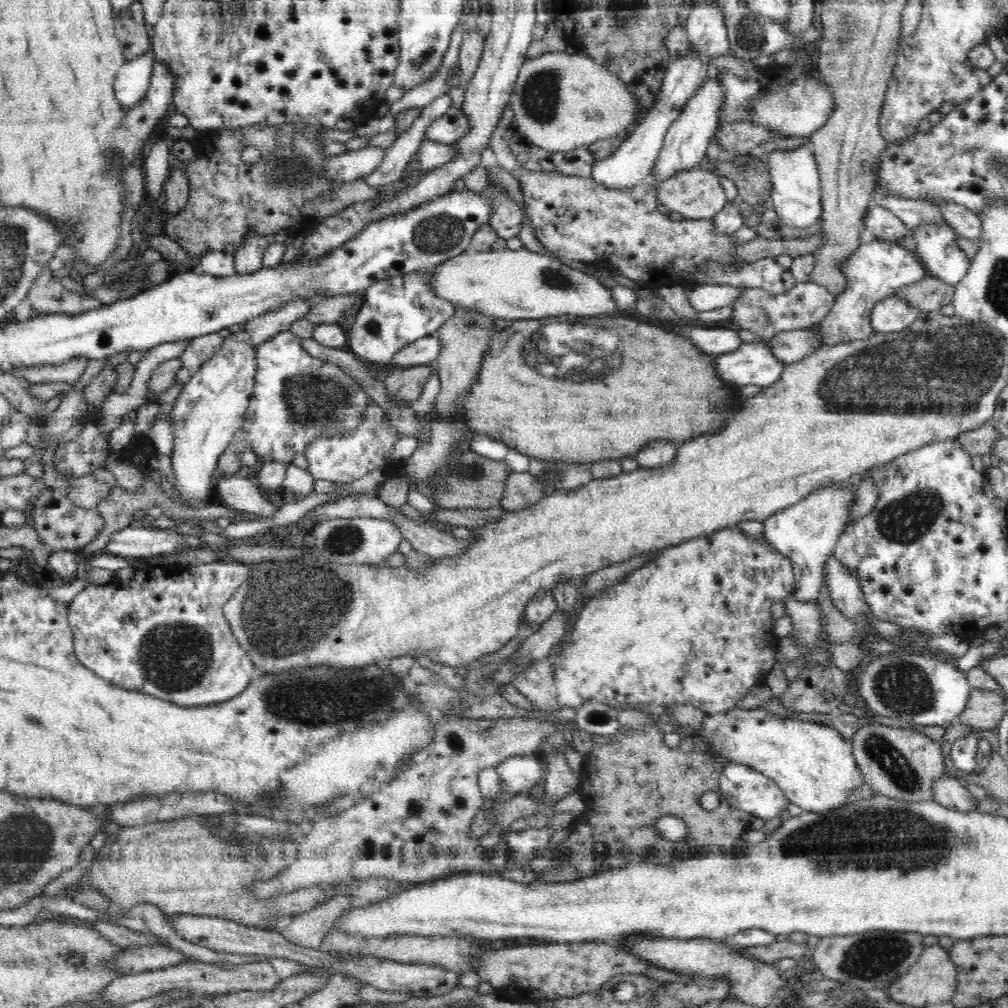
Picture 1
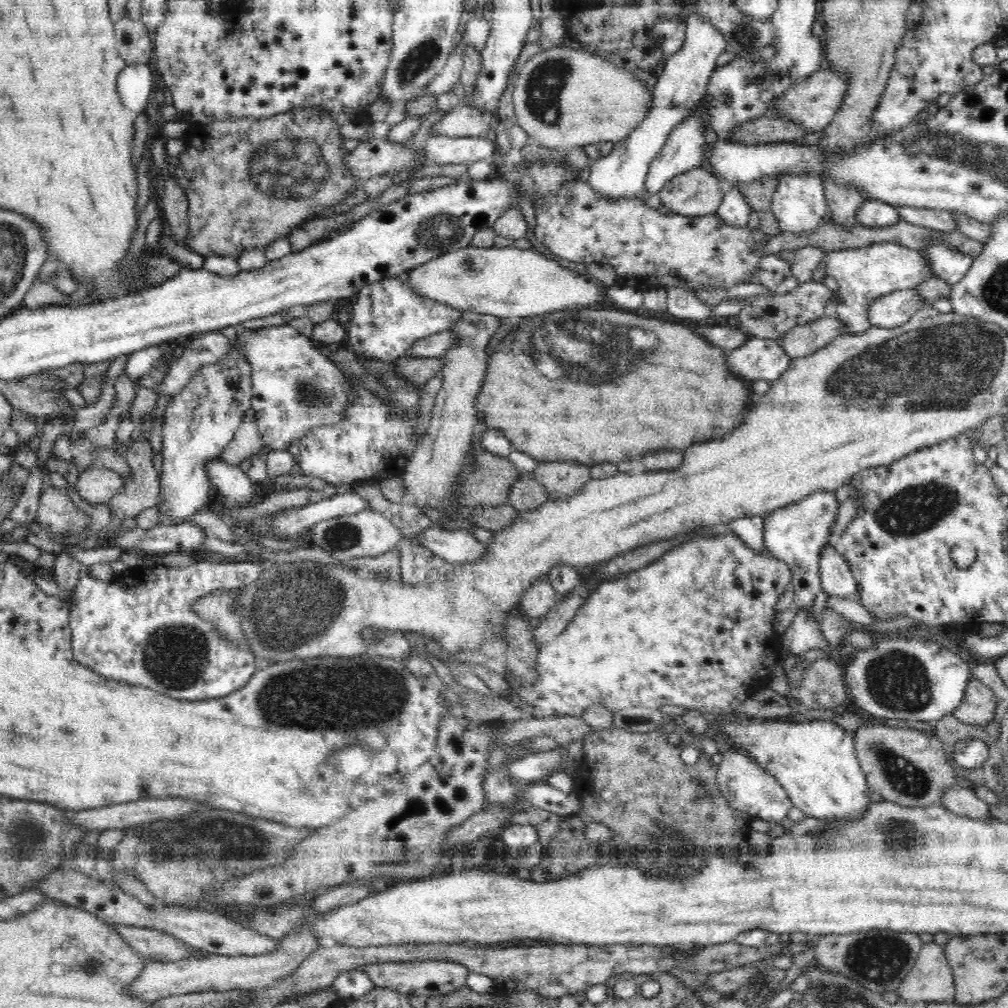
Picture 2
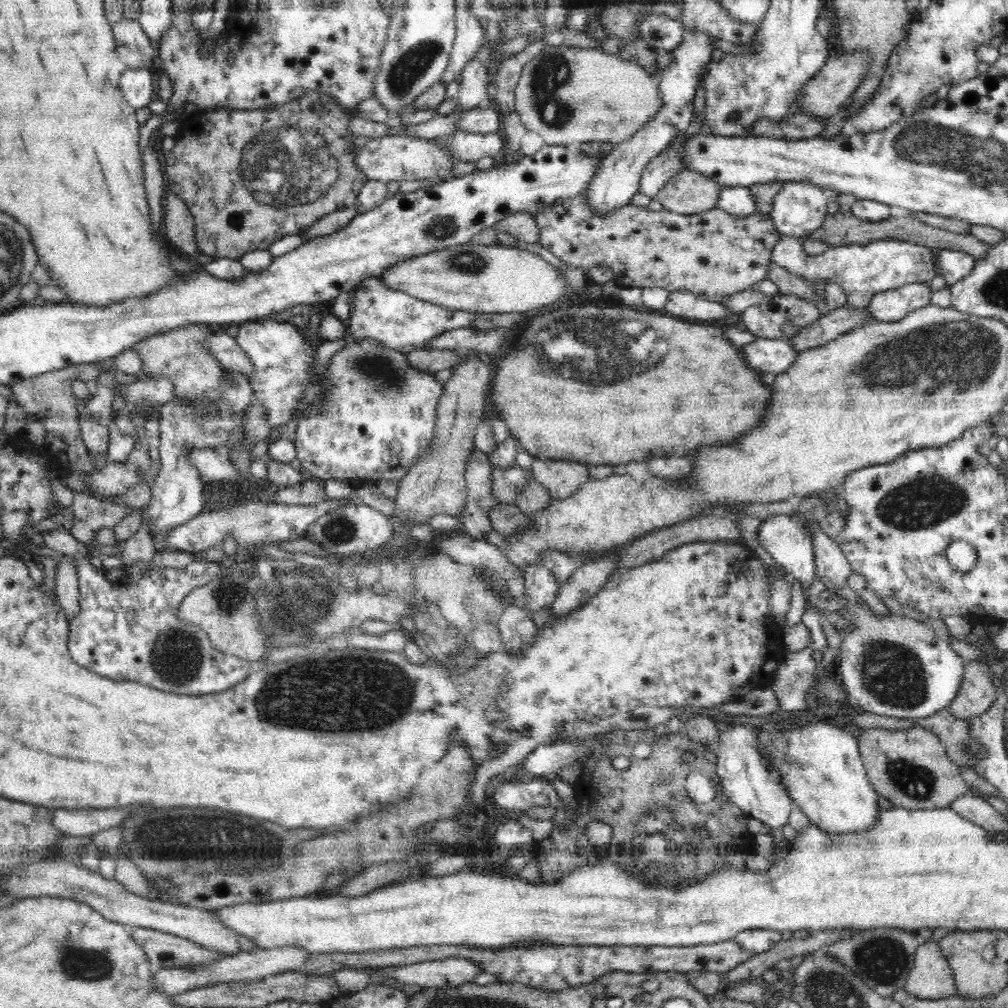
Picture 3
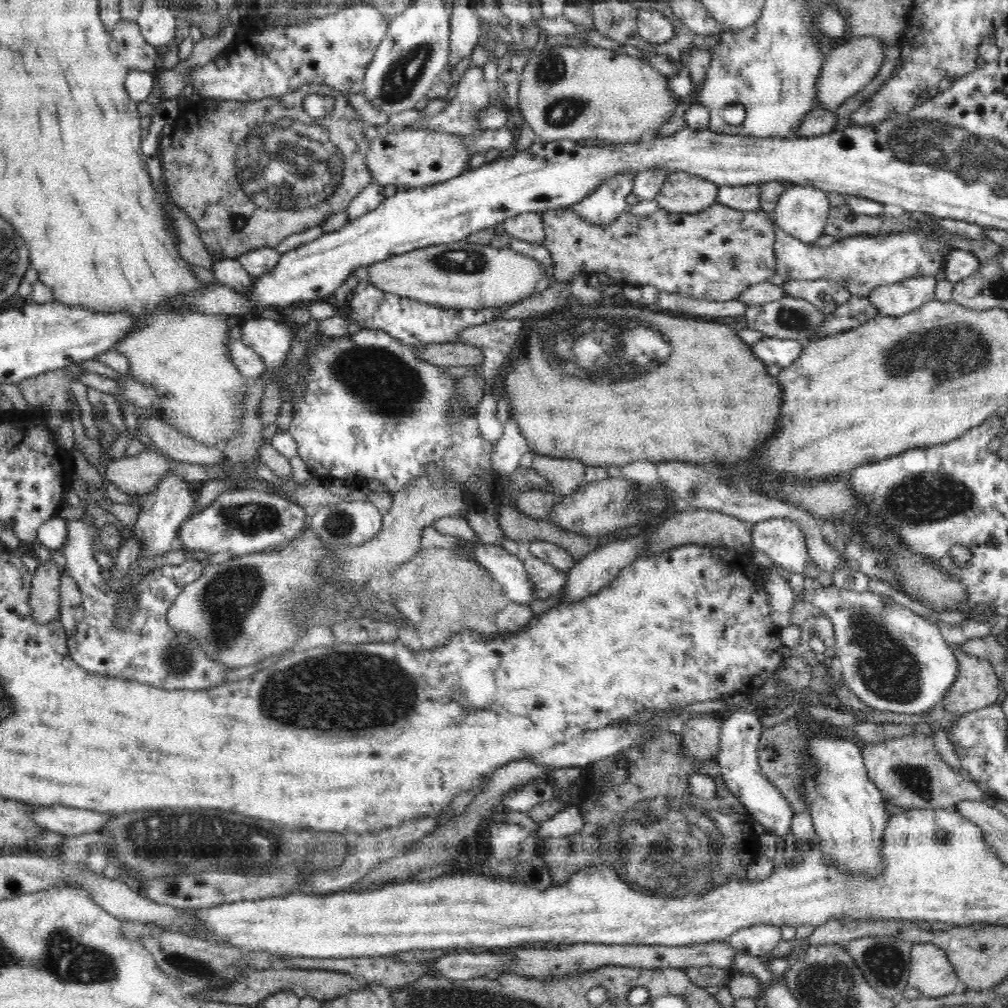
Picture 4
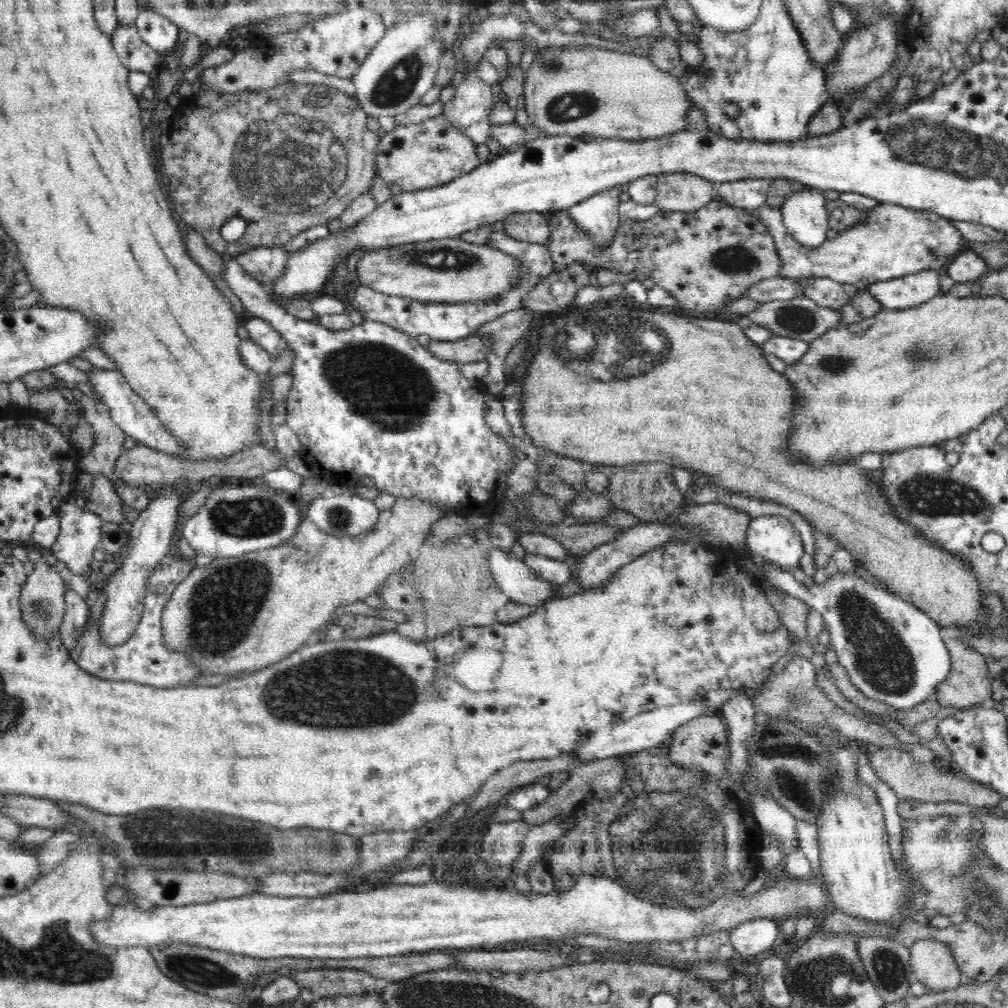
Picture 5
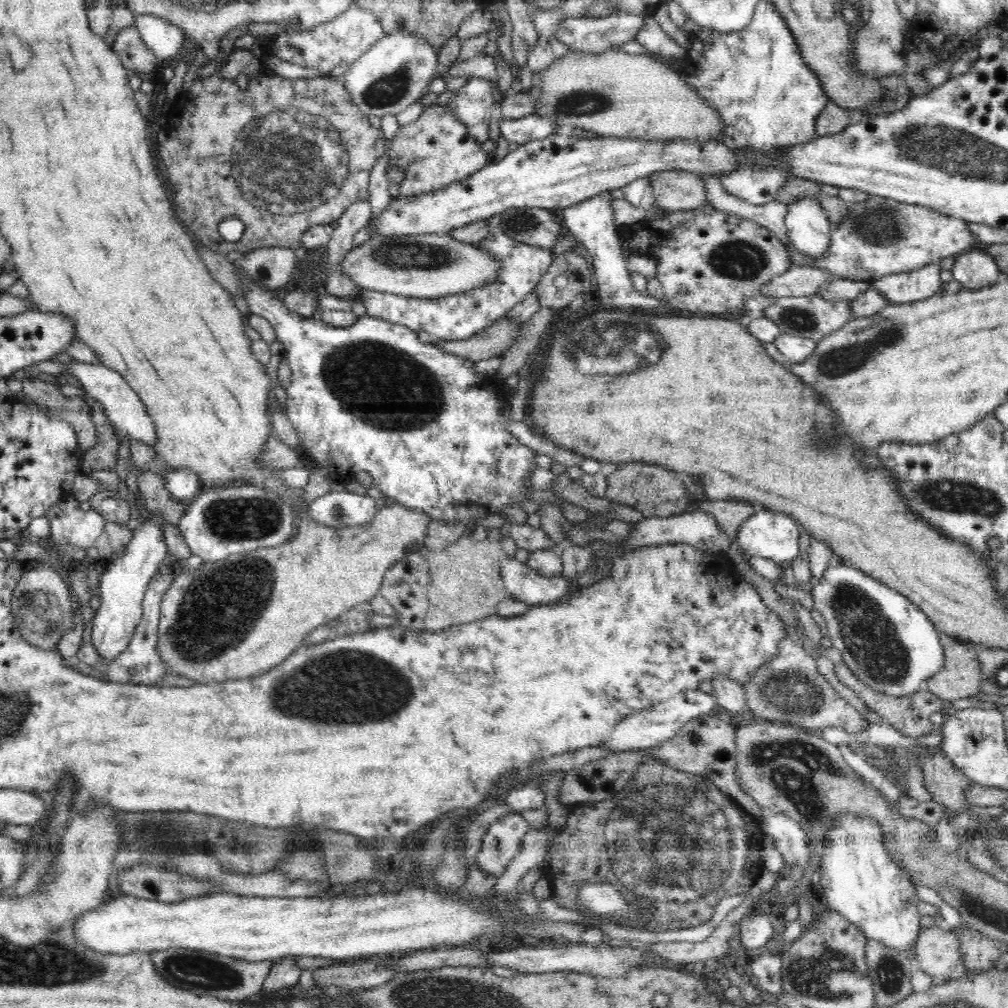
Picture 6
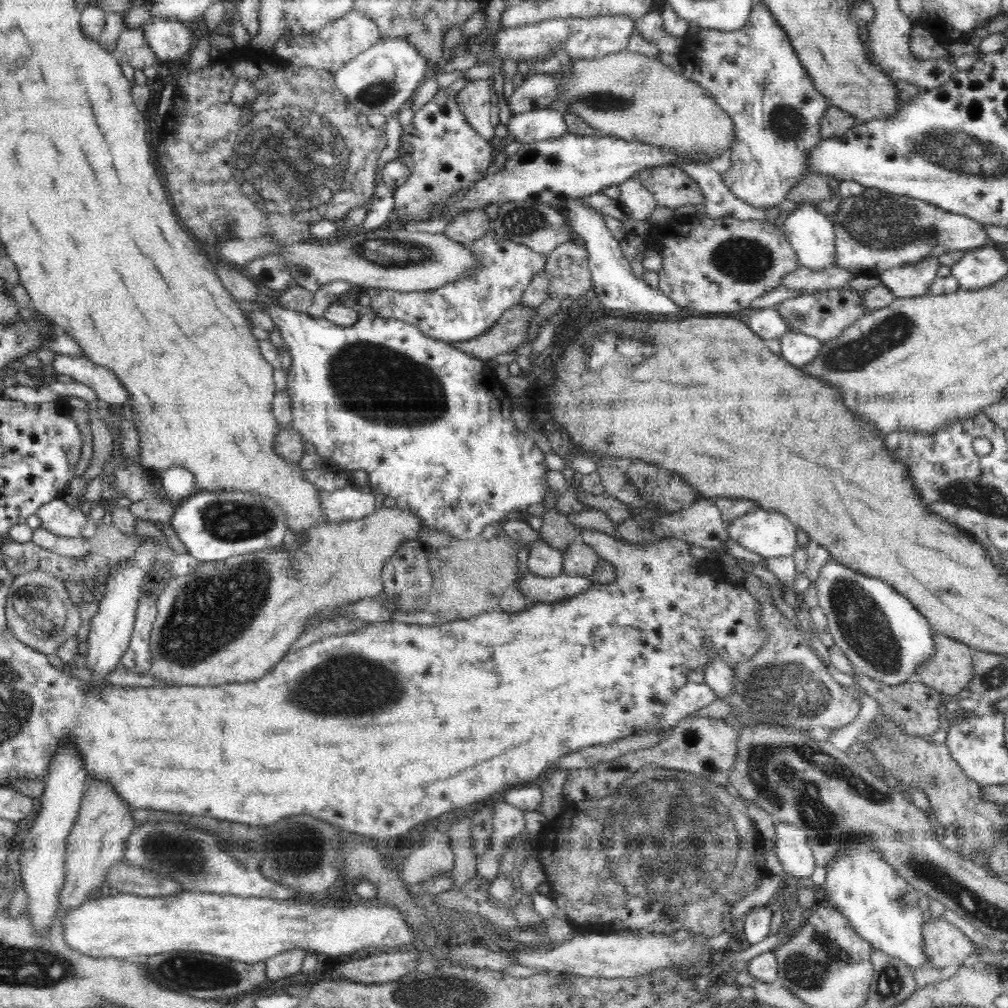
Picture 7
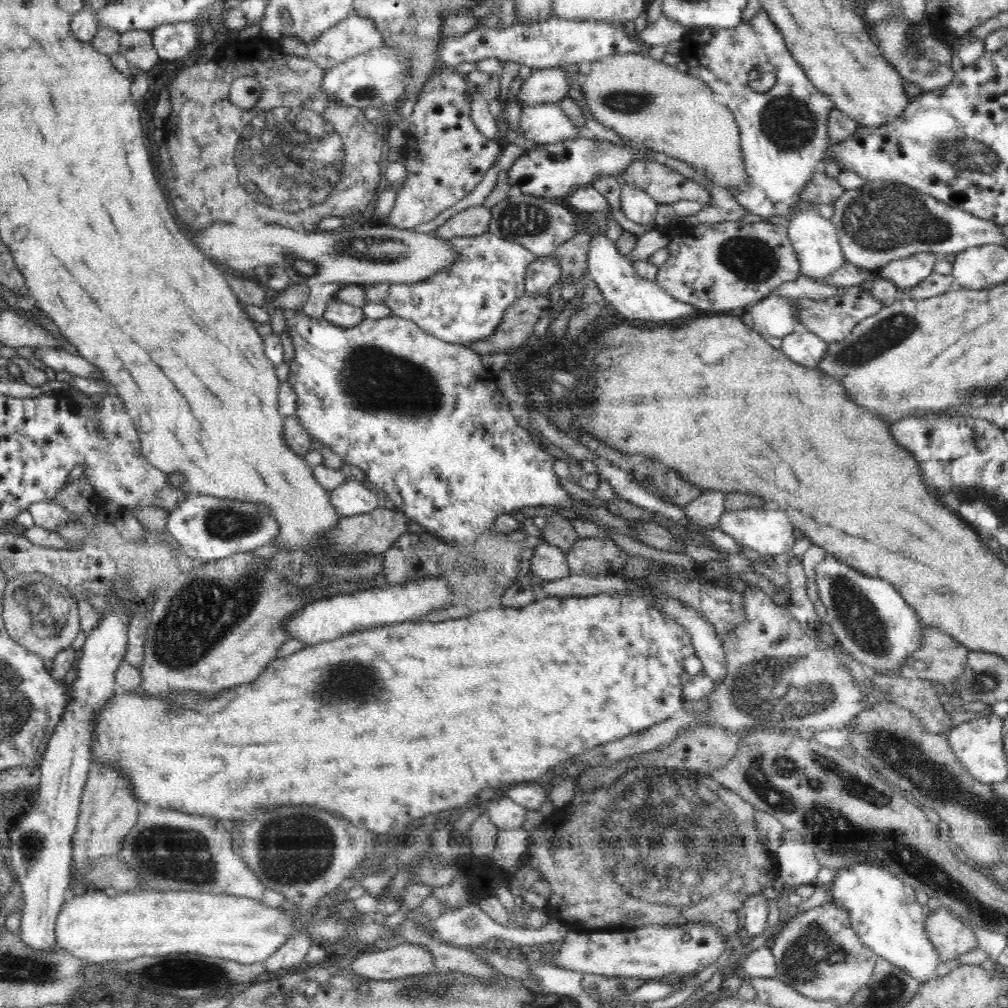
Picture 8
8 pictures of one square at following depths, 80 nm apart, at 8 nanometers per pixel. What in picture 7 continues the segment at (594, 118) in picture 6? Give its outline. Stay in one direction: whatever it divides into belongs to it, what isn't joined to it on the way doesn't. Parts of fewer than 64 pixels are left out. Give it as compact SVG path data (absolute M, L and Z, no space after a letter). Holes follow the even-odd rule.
M625 50L603 57L572 60L572 64L573 68L568 75L554 73L563 82L563 86L550 106L560 109L562 114L569 109L592 128L596 128L599 135L661 147L670 153L678 153L679 156L693 155L695 158L710 158L712 161L731 154L735 135L730 115L720 108L716 99L704 87L672 72L660 59Z

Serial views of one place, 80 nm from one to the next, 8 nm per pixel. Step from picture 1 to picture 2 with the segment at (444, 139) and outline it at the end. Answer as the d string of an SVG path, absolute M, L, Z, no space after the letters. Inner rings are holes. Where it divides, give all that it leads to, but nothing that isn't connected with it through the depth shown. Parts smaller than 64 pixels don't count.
M460 104L446 112L436 123L436 136L449 138L486 138L492 135L495 116L482 113L480 109Z

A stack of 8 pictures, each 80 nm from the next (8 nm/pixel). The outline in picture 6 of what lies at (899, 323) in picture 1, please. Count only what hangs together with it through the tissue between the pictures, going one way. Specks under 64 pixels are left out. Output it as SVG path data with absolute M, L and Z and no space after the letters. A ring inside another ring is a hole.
M932 263L907 273L886 275L872 284L892 304L913 303L940 292L940 271L940 265Z

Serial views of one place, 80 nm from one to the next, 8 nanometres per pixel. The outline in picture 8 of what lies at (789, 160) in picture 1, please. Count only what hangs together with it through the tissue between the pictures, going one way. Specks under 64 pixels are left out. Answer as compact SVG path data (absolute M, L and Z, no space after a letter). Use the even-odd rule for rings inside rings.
M816 209L796 212L785 223L787 233L795 248L801 274L822 283L828 274L834 274L845 263L844 251L840 246L836 227L831 219L819 215Z

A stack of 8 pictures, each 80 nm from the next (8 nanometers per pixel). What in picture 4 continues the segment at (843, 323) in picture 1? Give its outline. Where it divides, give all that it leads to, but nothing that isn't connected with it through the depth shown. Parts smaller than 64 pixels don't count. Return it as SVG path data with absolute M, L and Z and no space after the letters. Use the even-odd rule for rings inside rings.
M775 220L776 274L767 282L775 286L790 280L830 280L850 290L853 297L868 297L878 286L890 286L906 278L935 276L942 270L946 256L952 249L948 239L932 237L924 229L894 231L879 235L857 234L834 240L830 246L820 248L802 242L791 234L780 230Z

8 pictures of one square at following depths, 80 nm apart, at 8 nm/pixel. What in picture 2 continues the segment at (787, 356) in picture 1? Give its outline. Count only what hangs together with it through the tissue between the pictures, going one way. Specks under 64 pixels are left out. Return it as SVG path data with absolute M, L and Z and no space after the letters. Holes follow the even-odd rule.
M832 312L818 320L791 328L778 340L790 360L808 356L842 333L842 321Z

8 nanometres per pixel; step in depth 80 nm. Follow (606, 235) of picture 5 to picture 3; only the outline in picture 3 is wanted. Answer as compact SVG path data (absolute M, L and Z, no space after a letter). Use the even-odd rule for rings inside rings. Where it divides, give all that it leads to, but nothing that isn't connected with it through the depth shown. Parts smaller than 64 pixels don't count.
M689 31L682 44L672 52L670 65L658 75L662 97L660 112L654 116L654 120L642 126L634 137L613 146L611 154L605 155L596 168L596 174L587 190L587 205L595 212L612 212L630 203L631 197L639 192L639 180L647 164L666 150L682 132L687 132L694 114L696 88L712 64L711 56L716 49L714 40L706 33Z

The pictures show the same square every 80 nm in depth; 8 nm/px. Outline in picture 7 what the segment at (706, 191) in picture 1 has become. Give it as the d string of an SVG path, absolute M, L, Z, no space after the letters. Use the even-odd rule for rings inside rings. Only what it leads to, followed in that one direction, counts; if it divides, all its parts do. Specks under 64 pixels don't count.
M674 165L645 168L634 174L633 178L653 194L657 206L676 209L687 204L703 204L705 201L694 179Z

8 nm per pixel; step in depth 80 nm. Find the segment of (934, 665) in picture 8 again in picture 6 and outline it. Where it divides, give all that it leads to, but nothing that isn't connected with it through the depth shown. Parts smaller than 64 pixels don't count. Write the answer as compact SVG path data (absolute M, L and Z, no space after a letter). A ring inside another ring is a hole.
M941 634L940 642L944 649L944 666L931 676L922 688L940 699L947 701L968 698L979 692L983 681L980 674L979 654L982 646L960 641Z

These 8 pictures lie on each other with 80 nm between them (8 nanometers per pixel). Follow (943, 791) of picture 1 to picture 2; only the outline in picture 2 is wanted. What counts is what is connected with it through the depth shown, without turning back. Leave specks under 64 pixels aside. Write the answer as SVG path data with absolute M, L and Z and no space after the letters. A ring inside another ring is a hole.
M957 783L956 786L948 788L944 792L941 804L954 814L975 818L976 820L988 820L988 818L994 817L988 809L989 804L980 800L971 786L967 784Z

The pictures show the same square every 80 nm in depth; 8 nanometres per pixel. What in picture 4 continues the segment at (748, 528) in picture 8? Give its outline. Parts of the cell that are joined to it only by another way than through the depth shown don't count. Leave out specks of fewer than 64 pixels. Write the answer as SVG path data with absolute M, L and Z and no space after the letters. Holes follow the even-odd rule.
M772 518L754 525L753 550L763 552L780 567L805 575L810 562L808 548L800 528L786 518Z

